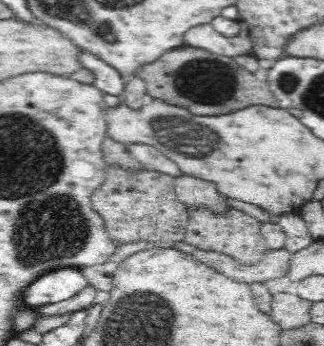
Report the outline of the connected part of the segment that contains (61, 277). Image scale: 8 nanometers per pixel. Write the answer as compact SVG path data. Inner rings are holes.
M61 268L47 272L41 279L29 286L25 292L24 304L31 308L72 299L88 282L77 268Z

